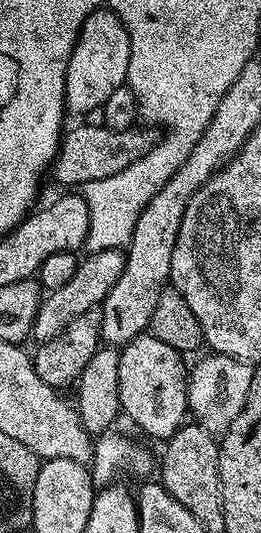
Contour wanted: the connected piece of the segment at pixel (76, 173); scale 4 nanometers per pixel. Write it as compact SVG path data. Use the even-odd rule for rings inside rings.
M96 123L96 125L76 125L72 130L70 129L60 138L60 150L56 152L56 159L52 162L50 170L51 176L56 176L56 181L60 185L83 187L94 179L104 179L110 175L116 175L118 171L124 171L126 167L130 167L138 159L146 156L158 143L157 130L152 127L133 127L126 131L114 131L107 129L103 123Z

